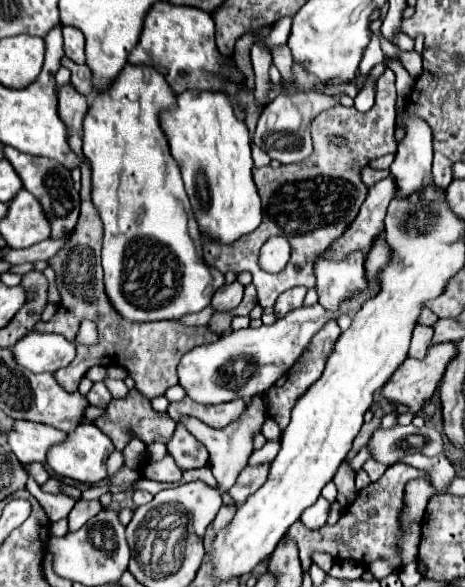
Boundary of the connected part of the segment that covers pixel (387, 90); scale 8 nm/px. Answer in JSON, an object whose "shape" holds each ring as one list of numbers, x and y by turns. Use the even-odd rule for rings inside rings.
{"shape":[[390,68,378,78,376,84,376,102,368,112,358,112,354,106,332,106,320,112,312,122,312,142,314,152,310,158,298,164,288,164,280,168,264,166,254,168,254,182,258,186,258,194,262,198,262,208,266,210,262,224,248,236,236,240,230,246,216,244,214,240,204,240,204,260,208,266,218,268,222,274,228,270,240,274,244,270,252,272,254,286,258,292,258,304,262,308,274,306,276,298,294,288,306,286,314,288,314,260,322,254,336,238,346,232,346,228,354,222,360,212,360,206,366,198,366,184,360,178,362,168,384,154,396,152,394,138,394,118,396,118,396,88,394,88,394,72],[330,136,342,136,346,142,342,146,332,146,328,142],[286,236,292,246,292,258,288,266,280,274,266,274,258,268,258,248,272,238]]}

